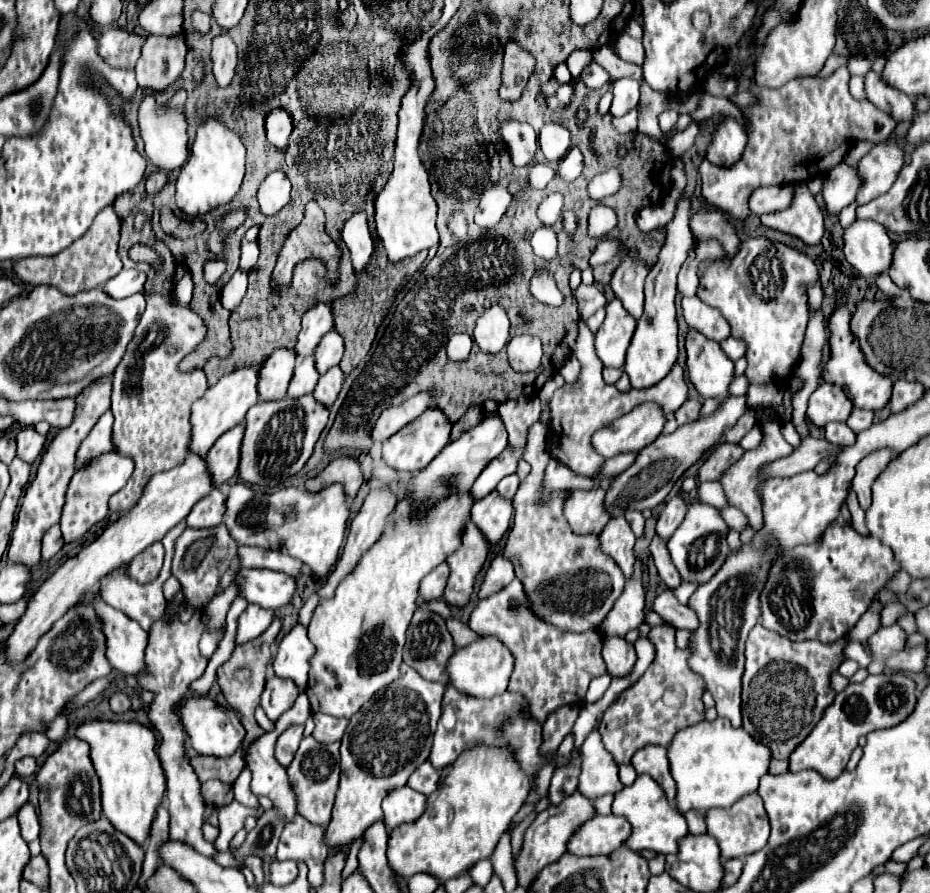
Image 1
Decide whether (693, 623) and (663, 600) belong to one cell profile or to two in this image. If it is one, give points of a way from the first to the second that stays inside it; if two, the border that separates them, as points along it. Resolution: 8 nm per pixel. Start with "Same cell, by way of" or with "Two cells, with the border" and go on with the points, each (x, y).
Same cell, by way of (688, 615)

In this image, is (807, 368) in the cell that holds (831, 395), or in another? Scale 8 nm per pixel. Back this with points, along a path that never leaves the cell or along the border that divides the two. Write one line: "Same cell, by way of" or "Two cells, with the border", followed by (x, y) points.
Two cells, with the border (809, 422), (807, 422), (806, 417), (808, 399), (821, 385), (822, 381)

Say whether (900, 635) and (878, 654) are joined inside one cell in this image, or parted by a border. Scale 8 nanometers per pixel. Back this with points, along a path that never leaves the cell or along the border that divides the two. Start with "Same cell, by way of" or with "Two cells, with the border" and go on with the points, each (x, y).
Same cell, by way of (883, 638)

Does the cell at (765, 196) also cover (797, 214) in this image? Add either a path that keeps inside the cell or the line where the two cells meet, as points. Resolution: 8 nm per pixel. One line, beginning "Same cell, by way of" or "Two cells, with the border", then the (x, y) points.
Two cells, with the border (759, 216), (765, 214), (772, 214), (778, 211), (788, 210), (788, 207), (791, 207), (792, 203), (796, 201), (796, 194), (794, 191), (795, 186)

